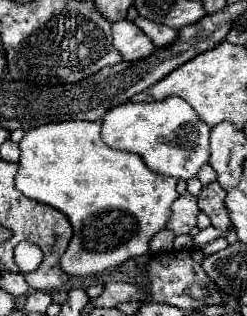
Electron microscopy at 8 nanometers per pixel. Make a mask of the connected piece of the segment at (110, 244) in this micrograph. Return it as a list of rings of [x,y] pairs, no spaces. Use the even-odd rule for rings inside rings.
[[[100,121],[42,125],[26,131],[18,145],[22,155],[16,189],[62,211],[72,223],[74,237],[60,261],[72,277],[86,277],[148,253],[152,235],[166,229],[172,203],[178,199],[176,181],[150,171],[138,155],[106,147],[100,139]]]

